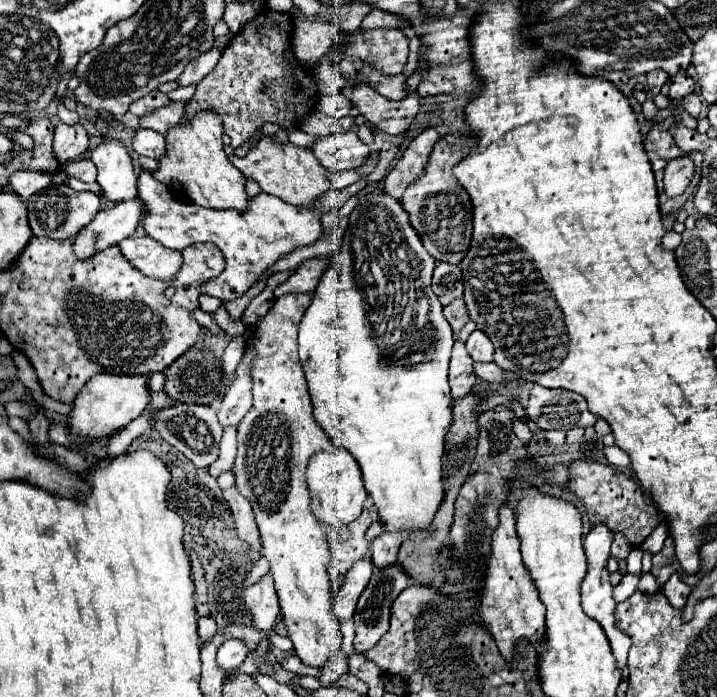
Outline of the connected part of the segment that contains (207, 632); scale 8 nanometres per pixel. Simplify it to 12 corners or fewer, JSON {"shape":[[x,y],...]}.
{"shape":[[211,617],[199,619],[199,639],[203,643],[215,637],[215,621]]}

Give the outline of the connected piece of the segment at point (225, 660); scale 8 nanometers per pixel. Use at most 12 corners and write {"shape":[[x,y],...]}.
{"shape":[[229,639],[217,651],[217,665],[225,675],[245,661],[247,647]]}

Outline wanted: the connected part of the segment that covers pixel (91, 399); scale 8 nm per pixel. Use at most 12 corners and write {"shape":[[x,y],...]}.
{"shape":[[97,373],[73,401],[73,437],[125,427],[151,403],[149,377]]}

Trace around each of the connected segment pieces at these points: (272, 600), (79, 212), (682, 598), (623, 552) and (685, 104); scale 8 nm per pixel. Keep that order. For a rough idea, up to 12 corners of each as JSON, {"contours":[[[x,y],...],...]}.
{"contours":[[[271,573],[245,589],[255,627],[269,631],[279,615]],[[49,185],[27,199],[33,235],[67,239],[101,197]],[[677,573],[667,579],[663,593],[673,607],[683,607],[691,587]],[[615,533],[611,555],[625,559],[631,543],[623,533]],[[691,93],[681,99],[681,107],[691,115],[699,117],[701,97]]]}

